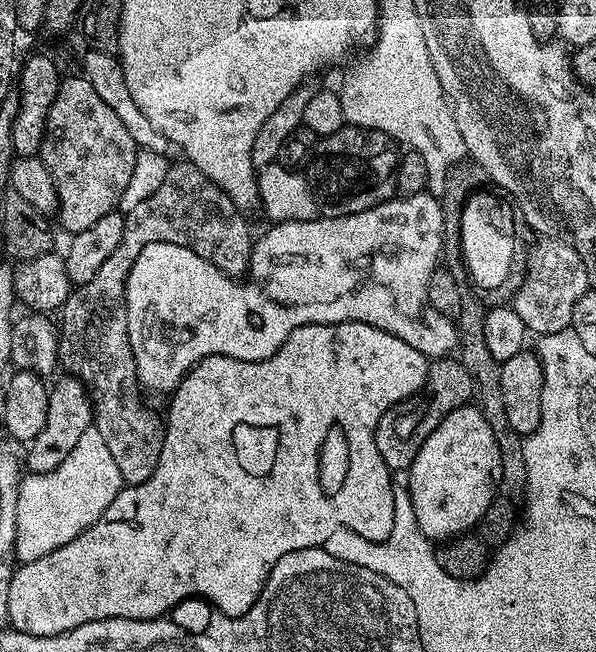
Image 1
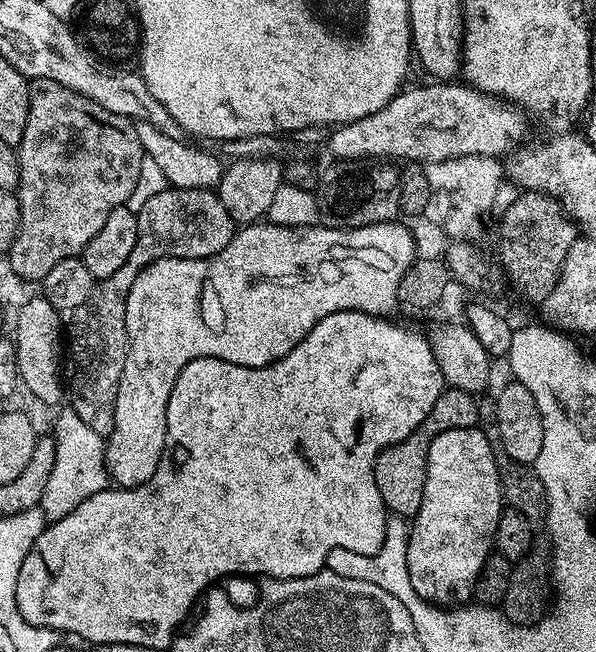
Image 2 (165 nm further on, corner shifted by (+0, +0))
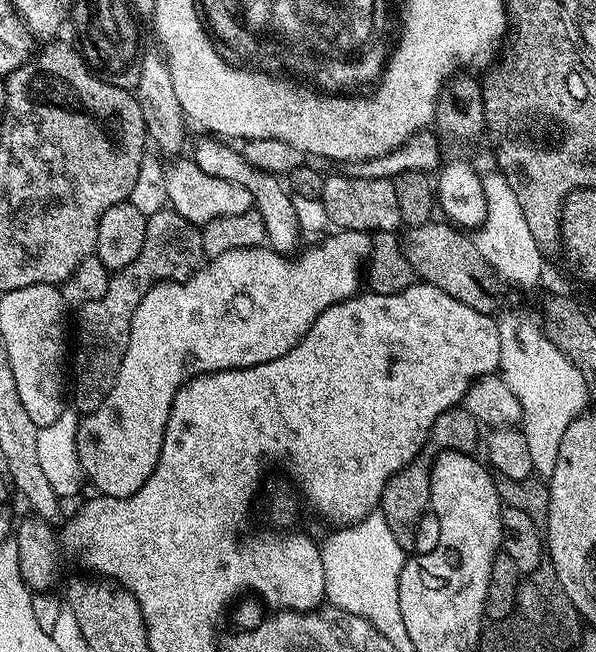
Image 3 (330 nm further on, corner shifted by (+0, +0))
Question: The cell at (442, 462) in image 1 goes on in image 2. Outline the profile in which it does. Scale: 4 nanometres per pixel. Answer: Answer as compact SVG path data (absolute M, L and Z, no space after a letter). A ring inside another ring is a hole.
M478 427L446 430L438 434L438 438L430 442L422 506L416 511L407 533L406 566L412 589L423 600L437 606L463 606L469 603L473 599L476 579L480 577L482 566L494 551L496 527L501 511L502 493L498 466L485 435Z

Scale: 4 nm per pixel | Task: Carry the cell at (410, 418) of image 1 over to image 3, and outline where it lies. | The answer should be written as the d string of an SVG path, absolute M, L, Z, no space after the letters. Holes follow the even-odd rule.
M457 406L438 414L434 426L430 430L424 448L402 470L398 470L386 482L382 490L379 511L384 513L386 522L390 522L390 530L394 530L394 538L398 538L398 546L406 550L411 549L411 544L416 540L416 527L424 516L424 511L429 511L432 502L432 462L442 452L471 453L472 447L482 440L481 425L476 423L474 417L463 406ZM481 432L481 436L480 436Z

